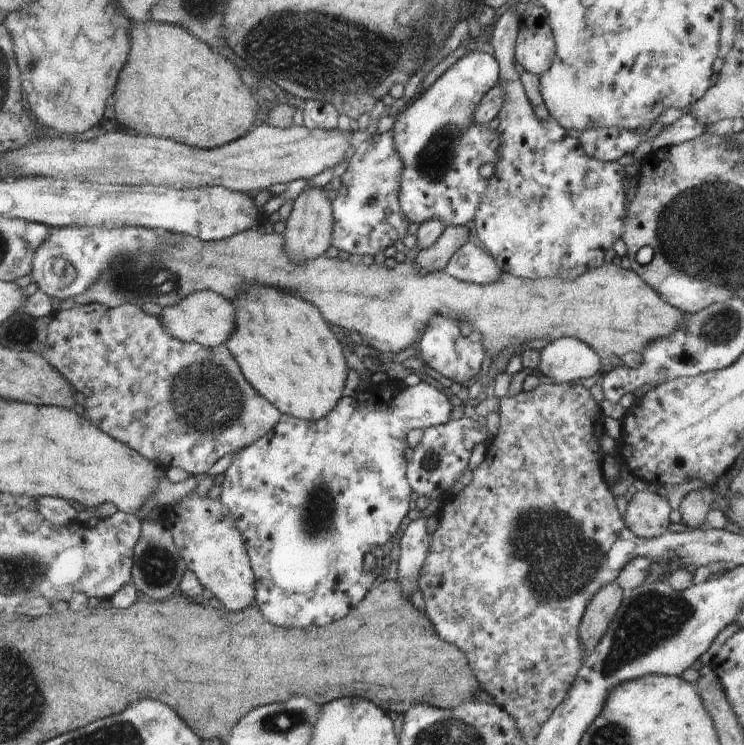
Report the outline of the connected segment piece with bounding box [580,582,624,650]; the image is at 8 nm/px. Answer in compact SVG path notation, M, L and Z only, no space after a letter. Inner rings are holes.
M618 582L603 586L592 597L587 612L583 614L581 622L581 641L592 650L602 640L608 625L615 618L619 606L623 602L623 587Z

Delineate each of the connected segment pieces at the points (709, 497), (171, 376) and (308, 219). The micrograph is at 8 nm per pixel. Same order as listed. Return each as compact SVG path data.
M690 489L679 503L681 522L694 529L706 525L706 515L711 511L710 506L716 497L713 489Z
M92 303L65 311L59 310L52 318L49 326L49 339L46 357L50 362L68 377L76 390L82 392L86 398L84 410L86 418L95 422L100 430L106 431L116 440L140 451L146 458L156 461L160 468L167 470L171 466L177 466L186 470L190 475L205 475L219 458L234 450L245 449L260 437L267 435L282 420L282 412L276 405L268 402L259 391L252 386L243 374L242 368L236 362L234 355L226 345L218 345L214 348L202 347L198 343L185 343L175 339L169 330L168 324L162 315L153 316L144 312L141 306L127 304L119 307L111 307L105 304Z
M307 185L293 202L290 216L286 222L285 251L293 261L305 261L325 254L333 242L333 225L330 200L324 194L324 188Z

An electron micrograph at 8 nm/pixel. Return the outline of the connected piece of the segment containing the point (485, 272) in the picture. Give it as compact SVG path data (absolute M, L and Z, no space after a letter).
M470 241L464 243L443 268L454 278L469 283L491 283L502 272L492 256Z

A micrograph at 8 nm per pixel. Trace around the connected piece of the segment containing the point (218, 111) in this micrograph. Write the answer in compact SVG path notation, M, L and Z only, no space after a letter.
M156 20L149 23L135 22L131 27L131 39L131 58L122 71L116 102L118 118L122 124L142 135L172 139L199 149L228 145L232 140L246 136L246 130L256 120L258 104L252 98L250 90L242 84L238 70L232 62L212 51L210 46L194 38L187 30Z

